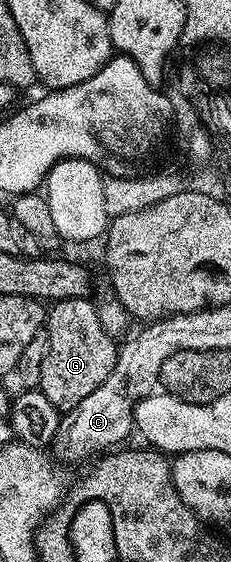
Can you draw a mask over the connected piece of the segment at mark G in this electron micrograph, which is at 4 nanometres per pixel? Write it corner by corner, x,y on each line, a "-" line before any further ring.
89,298
56,301
47,312
47,333
50,345
42,364
39,391
47,394
47,402
64,414
79,406
91,390
103,386
107,374
115,370
119,344
103,330
96,303

